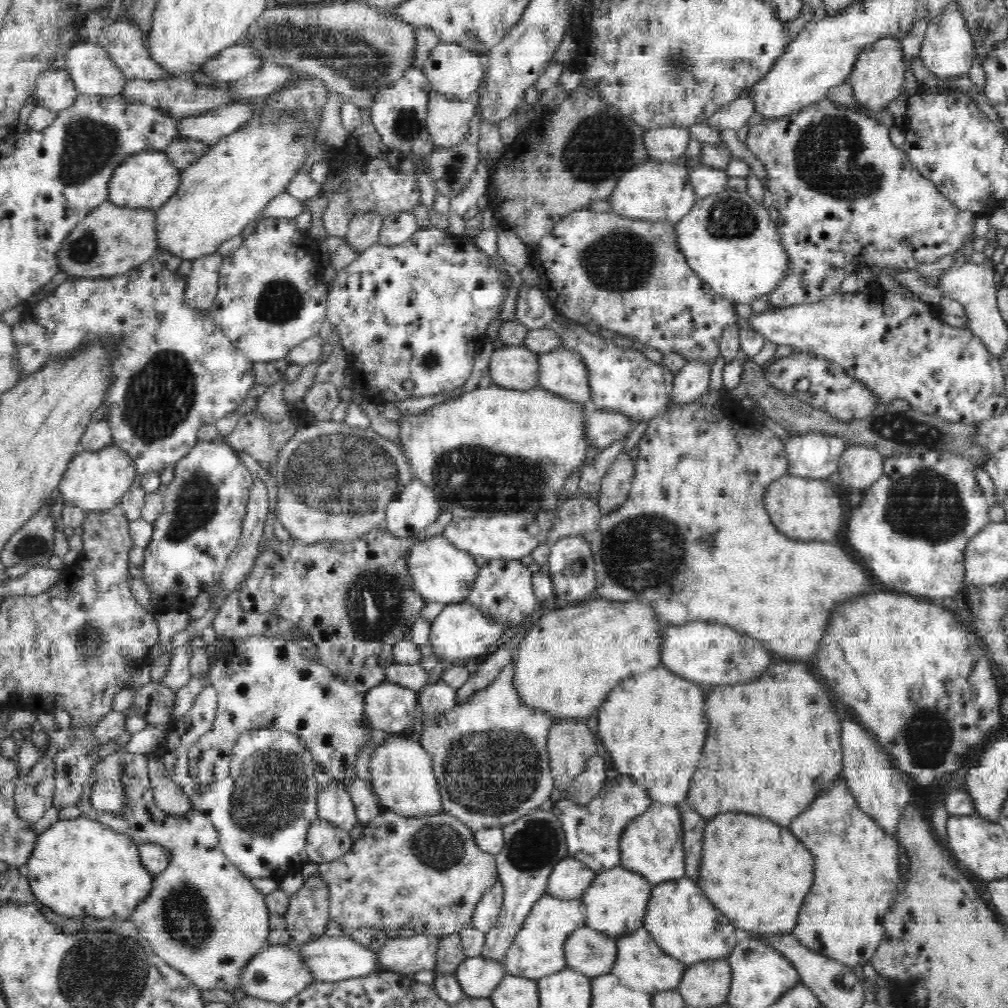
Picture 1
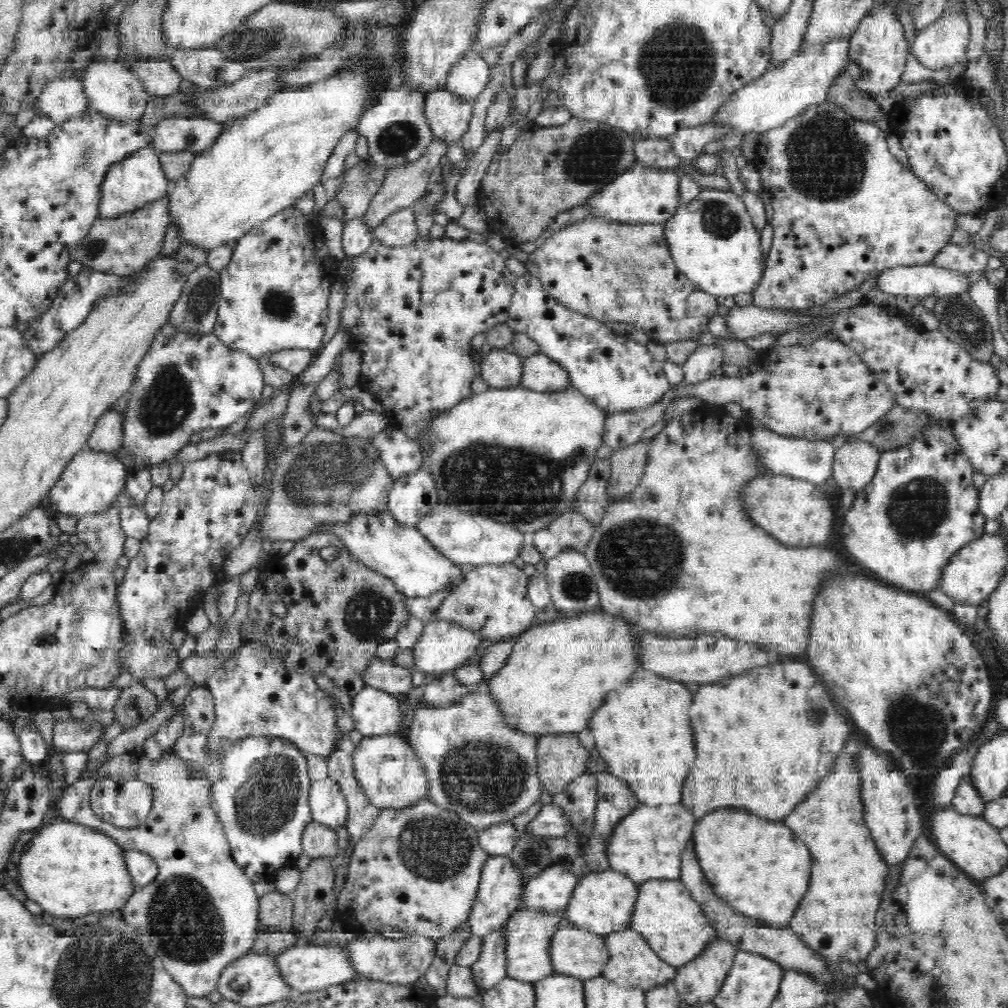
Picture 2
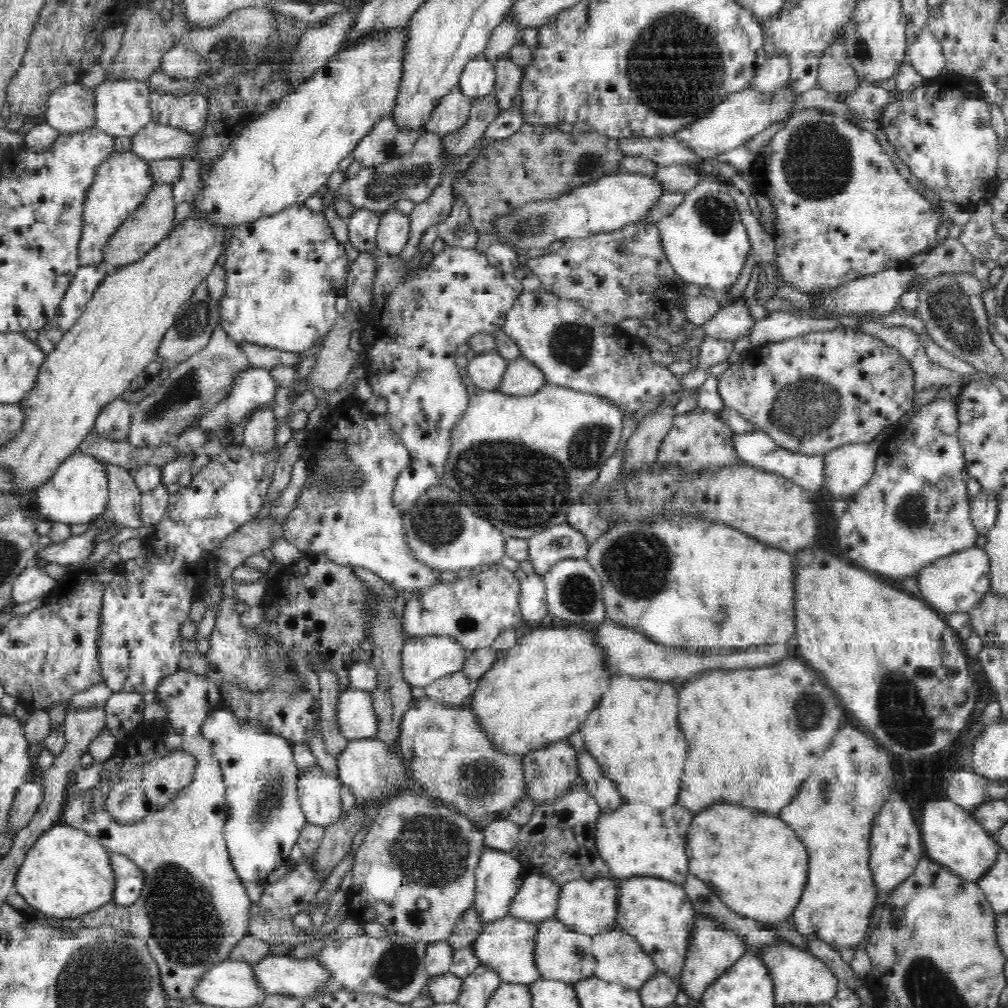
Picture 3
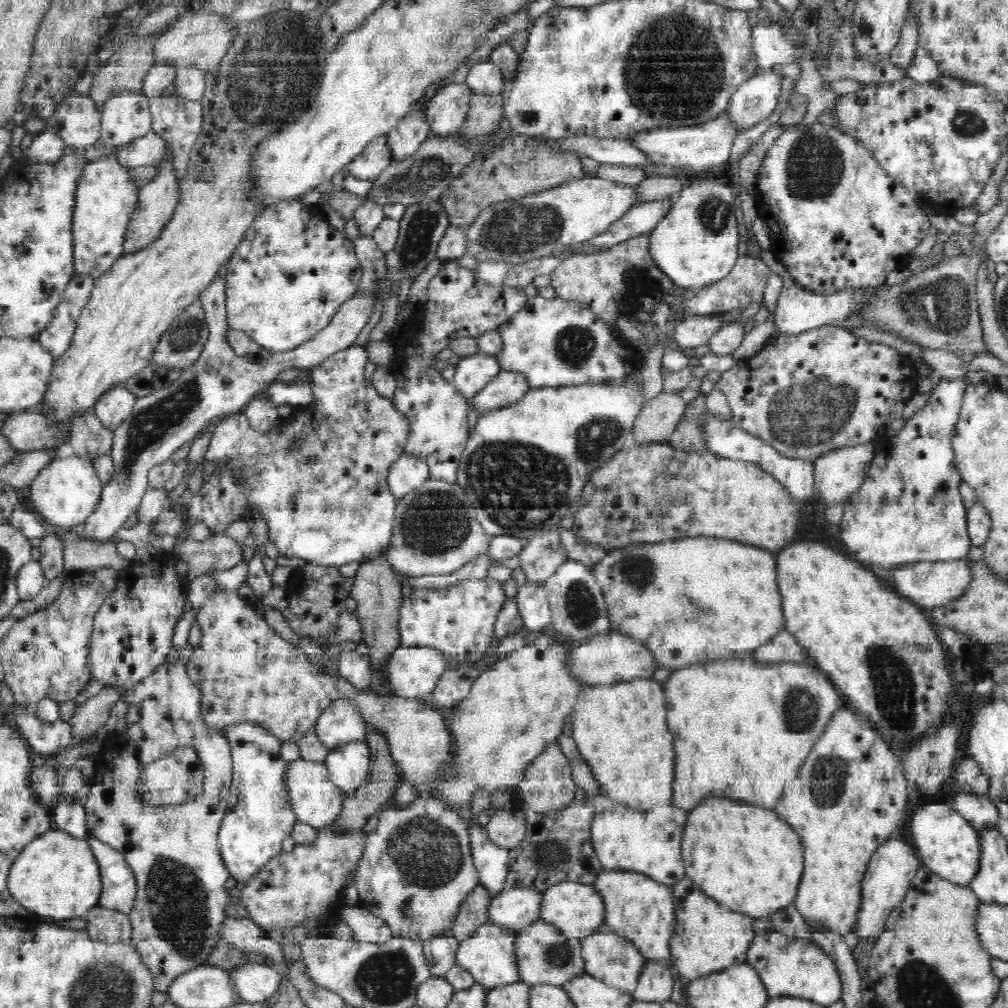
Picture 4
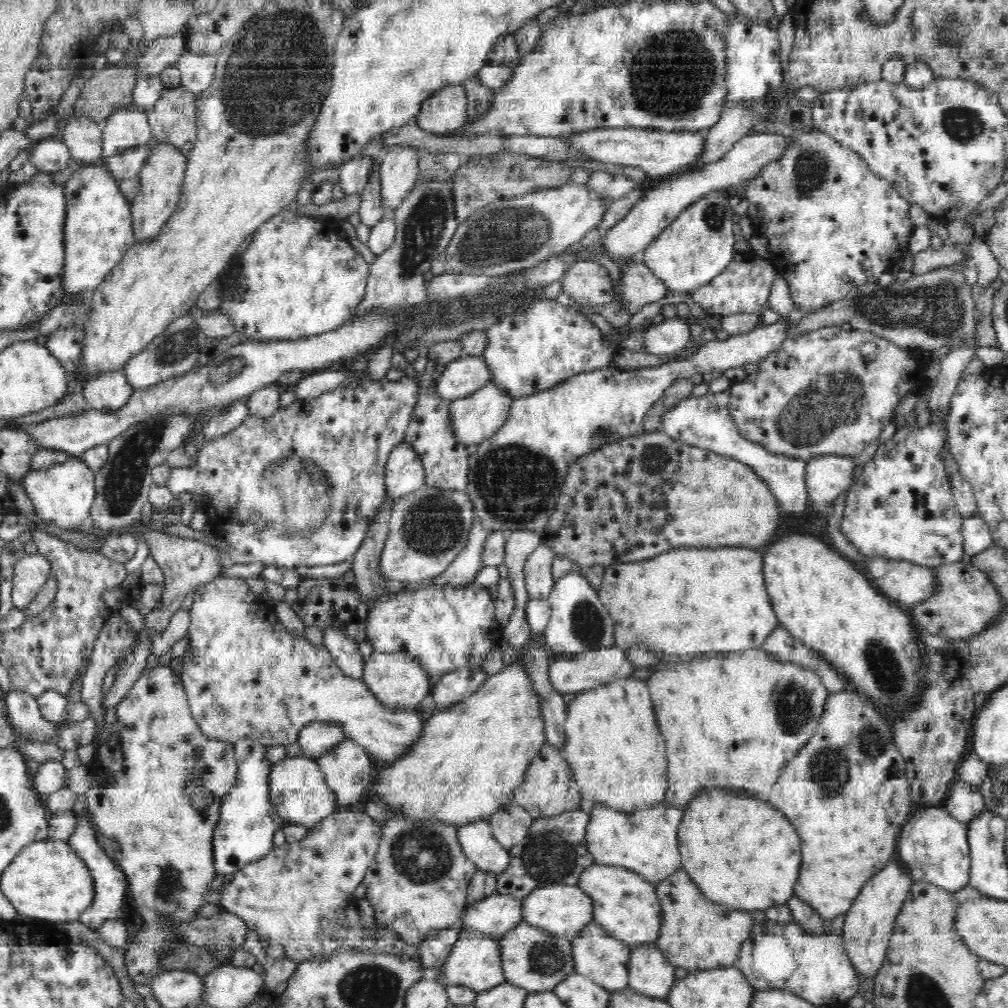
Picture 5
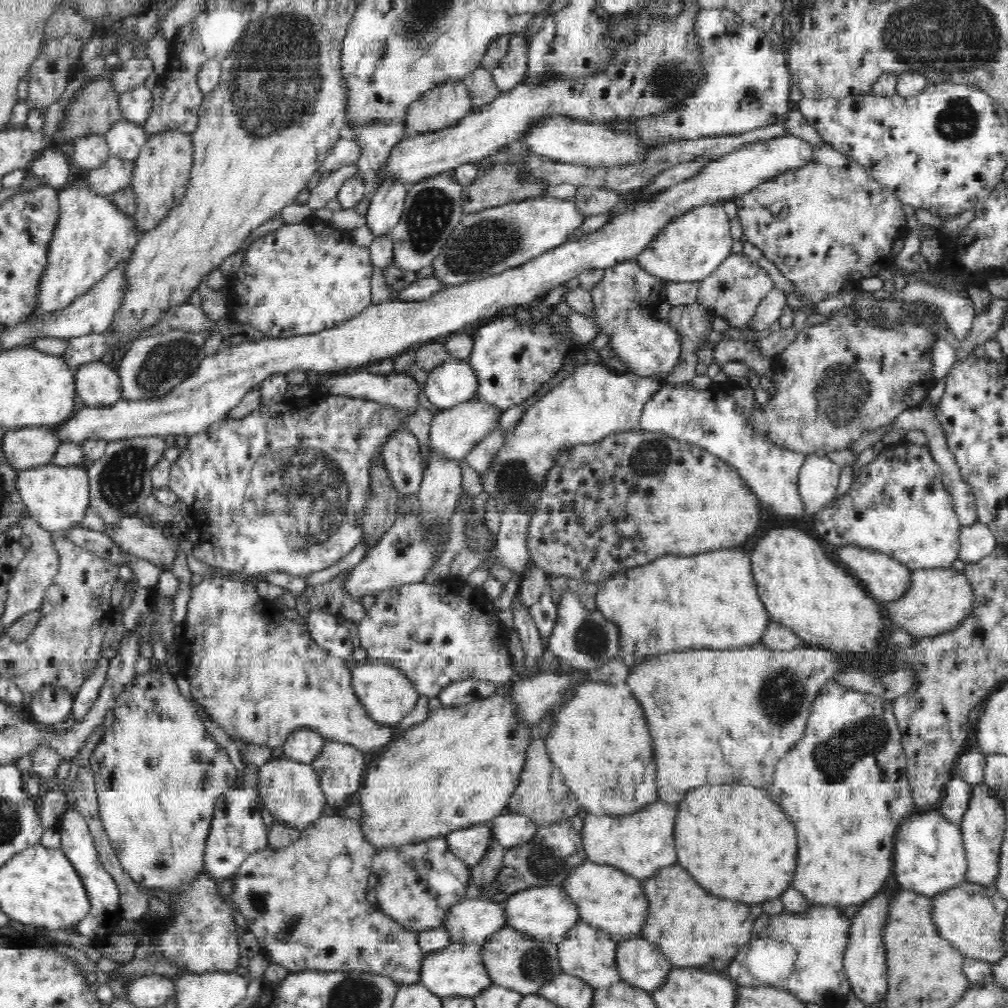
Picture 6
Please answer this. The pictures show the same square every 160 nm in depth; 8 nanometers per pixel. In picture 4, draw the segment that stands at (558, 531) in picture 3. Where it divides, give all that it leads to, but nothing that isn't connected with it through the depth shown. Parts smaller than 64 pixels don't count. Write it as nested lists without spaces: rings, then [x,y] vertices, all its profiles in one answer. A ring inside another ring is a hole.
[[[556,528],[542,530],[538,536],[528,539],[526,546],[520,551],[520,568],[526,575],[527,582],[546,582],[567,561],[559,534]]]

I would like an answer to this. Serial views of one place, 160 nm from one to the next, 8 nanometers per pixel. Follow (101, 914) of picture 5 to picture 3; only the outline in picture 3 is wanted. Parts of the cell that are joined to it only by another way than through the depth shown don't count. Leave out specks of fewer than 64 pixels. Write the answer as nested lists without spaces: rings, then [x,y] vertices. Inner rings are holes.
[[[111,852],[111,866],[117,880],[114,894],[115,903],[127,907],[138,901],[146,882],[143,869],[126,854],[115,852]]]

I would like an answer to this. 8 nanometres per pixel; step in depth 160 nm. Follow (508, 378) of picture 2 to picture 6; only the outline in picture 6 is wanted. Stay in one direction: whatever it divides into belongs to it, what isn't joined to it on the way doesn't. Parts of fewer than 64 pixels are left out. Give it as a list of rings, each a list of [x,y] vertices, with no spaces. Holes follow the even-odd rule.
[[[449,359],[429,371],[423,385],[424,396],[442,410],[475,398],[479,382],[468,359]]]

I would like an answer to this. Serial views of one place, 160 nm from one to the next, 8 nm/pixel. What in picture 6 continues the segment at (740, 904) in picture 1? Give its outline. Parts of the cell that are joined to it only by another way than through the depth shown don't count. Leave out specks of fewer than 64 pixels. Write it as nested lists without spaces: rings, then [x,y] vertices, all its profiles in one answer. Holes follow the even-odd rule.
[[[700,786],[690,790],[688,798],[678,806],[675,849],[678,850],[678,864],[684,866],[704,890],[720,899],[750,905],[778,899],[790,886],[796,868],[798,842],[794,823],[782,812],[782,807],[772,802],[766,790],[752,790],[748,786]]]

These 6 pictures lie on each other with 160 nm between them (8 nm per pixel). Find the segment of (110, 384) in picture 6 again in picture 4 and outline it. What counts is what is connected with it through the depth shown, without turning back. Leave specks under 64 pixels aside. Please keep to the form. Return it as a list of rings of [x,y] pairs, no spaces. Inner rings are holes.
[[[123,383],[118,384],[103,394],[92,411],[96,413],[104,427],[113,431],[130,416],[137,398]]]

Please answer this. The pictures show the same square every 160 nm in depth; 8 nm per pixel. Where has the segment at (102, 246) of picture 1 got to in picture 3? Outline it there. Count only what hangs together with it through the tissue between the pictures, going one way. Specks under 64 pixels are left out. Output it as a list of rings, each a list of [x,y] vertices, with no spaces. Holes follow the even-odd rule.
[[[157,184],[139,208],[130,213],[128,218],[109,236],[108,242],[103,247],[102,261],[118,269],[134,265],[168,236],[170,229],[175,224],[174,218],[173,184]]]

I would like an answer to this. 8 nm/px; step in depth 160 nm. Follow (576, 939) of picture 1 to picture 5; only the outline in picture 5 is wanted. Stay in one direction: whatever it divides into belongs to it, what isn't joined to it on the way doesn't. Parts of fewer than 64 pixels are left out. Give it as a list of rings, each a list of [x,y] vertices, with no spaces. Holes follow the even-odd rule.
[[[524,920],[498,938],[502,947],[503,974],[506,982],[514,986],[524,987],[530,993],[553,990],[575,972],[575,959],[572,958],[571,941],[568,939],[560,939],[540,927],[530,926]]]

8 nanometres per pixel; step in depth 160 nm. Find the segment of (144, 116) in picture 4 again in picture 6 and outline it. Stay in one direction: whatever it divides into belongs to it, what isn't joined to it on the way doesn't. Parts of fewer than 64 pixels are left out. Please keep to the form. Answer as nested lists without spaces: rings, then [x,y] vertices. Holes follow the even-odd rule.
[[[122,120],[113,123],[112,128],[105,135],[105,140],[110,156],[124,160],[136,160],[149,137],[139,123]]]

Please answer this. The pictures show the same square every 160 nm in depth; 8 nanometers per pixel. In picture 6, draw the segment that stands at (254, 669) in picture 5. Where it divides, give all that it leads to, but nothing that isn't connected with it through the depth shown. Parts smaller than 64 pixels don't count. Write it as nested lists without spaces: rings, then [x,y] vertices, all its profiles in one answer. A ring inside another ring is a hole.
[[[206,574],[202,581],[191,587],[190,601],[188,602],[188,614],[183,622],[183,632],[176,638],[178,642],[177,658],[181,666],[180,674],[188,680],[193,699],[202,706],[204,712],[210,720],[218,722],[226,731],[226,734],[234,742],[242,745],[252,744],[261,745],[268,749],[282,747],[287,742],[292,733],[298,729],[312,729],[320,732],[327,741],[342,742],[343,744],[353,745],[362,752],[382,752],[388,745],[401,737],[402,727],[396,723],[378,723],[367,714],[366,707],[359,701],[358,695],[351,683],[352,670],[347,667],[343,658],[332,656],[326,649],[321,648],[310,636],[306,626],[296,624],[295,621],[283,617],[280,608],[276,603],[261,598],[256,591],[256,587],[245,584],[239,579],[223,577],[220,574]]]

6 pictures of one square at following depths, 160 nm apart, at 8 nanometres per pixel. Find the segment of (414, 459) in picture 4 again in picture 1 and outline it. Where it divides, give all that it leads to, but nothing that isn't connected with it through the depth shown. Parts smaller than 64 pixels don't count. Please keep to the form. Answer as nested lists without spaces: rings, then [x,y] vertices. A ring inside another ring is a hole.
[[[416,478],[388,505],[384,524],[390,534],[406,538],[430,526],[440,513],[432,490]]]

